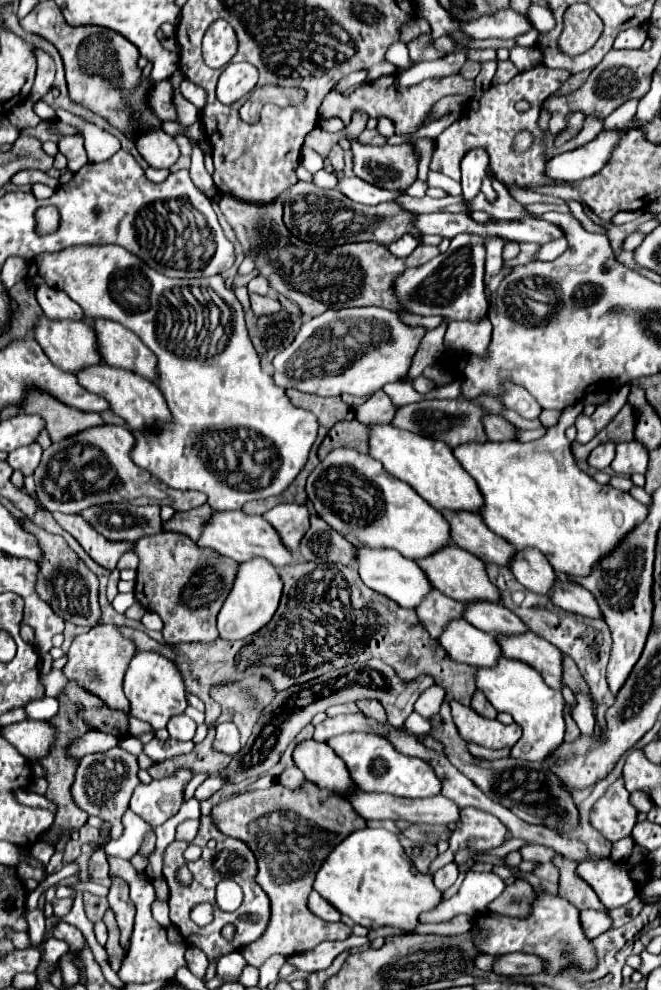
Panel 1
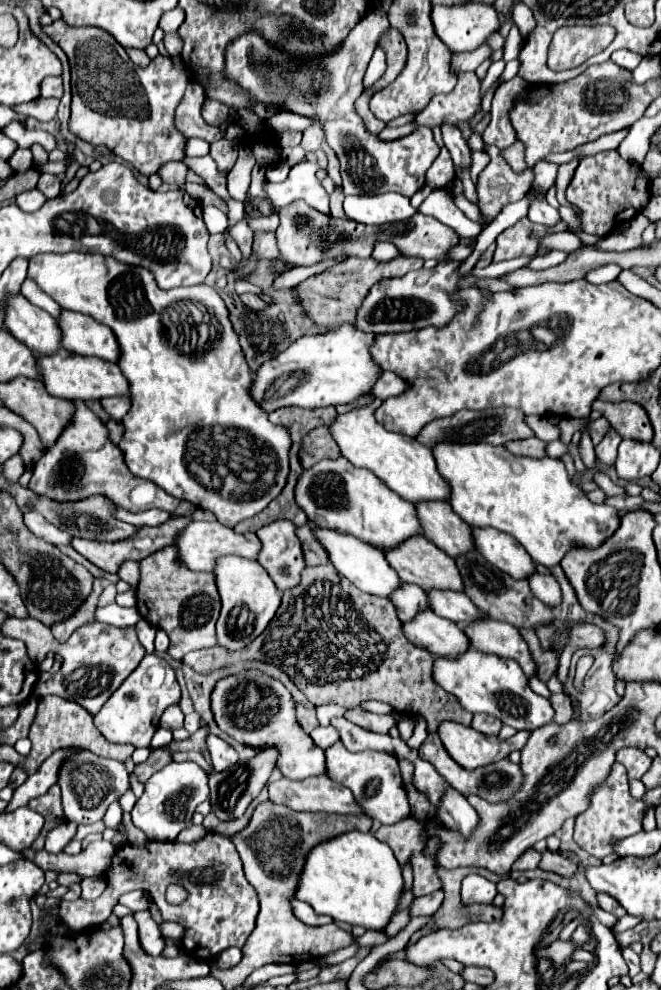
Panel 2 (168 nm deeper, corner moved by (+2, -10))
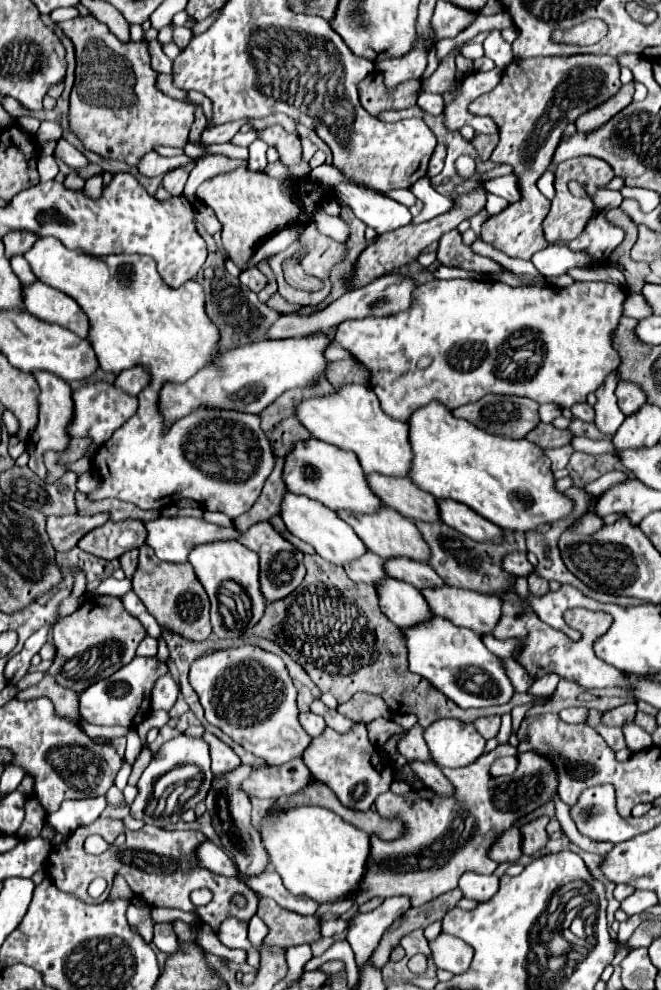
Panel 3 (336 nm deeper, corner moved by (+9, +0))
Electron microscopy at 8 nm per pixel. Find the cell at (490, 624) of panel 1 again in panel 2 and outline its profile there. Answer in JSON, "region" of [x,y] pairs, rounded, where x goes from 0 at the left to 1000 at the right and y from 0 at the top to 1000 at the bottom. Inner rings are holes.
{"region":[[[646,596],[646,606],[649,606],[649,614],[670,622],[685,626],[694,632],[703,632],[716,626],[734,624],[722,612],[716,612],[716,608],[710,608],[710,604],[703,602],[703,598],[688,598],[688,596]]]}

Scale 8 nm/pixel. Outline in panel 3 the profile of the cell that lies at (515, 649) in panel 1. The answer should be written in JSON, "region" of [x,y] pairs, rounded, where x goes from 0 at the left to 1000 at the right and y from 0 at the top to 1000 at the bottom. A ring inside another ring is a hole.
{"region":[[[684,592],[638,596],[638,600],[660,622],[669,622],[690,632],[711,634],[726,642],[744,640],[759,622],[759,606],[753,602]]]}

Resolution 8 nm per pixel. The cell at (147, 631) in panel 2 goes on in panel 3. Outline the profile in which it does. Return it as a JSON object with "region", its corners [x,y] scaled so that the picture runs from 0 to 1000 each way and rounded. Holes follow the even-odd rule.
{"region":[[[218,642],[218,646],[215,646],[215,651],[209,653],[209,663],[236,663],[236,655],[239,655],[239,651],[236,651],[236,646],[230,644],[230,642]]]}

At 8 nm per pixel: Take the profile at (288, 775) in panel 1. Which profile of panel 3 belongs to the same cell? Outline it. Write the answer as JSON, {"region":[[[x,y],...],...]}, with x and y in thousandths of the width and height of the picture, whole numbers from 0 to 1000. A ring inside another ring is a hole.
{"region":[[[448,766],[427,774],[402,774],[384,778],[381,784],[366,792],[366,796],[375,804],[418,808],[424,804],[454,800],[457,796],[463,796],[463,792],[472,792],[475,788],[481,786],[463,776],[457,766]]]}

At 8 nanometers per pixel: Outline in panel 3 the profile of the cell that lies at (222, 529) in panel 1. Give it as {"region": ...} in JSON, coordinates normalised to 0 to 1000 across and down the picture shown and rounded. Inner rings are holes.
{"region":[[[236,523],[221,529],[224,549],[233,554],[242,566],[254,568],[281,568],[284,560],[300,549],[330,547],[330,545],[357,545],[363,537],[357,533],[336,533],[306,523]]]}

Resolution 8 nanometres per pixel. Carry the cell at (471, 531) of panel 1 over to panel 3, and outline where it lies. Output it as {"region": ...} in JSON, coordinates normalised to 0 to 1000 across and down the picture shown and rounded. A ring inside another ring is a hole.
{"region":[[[557,479],[560,493],[575,501],[575,505],[596,513],[602,519],[620,525],[666,527],[663,507],[654,499],[626,491],[617,483],[593,483],[578,479]]]}

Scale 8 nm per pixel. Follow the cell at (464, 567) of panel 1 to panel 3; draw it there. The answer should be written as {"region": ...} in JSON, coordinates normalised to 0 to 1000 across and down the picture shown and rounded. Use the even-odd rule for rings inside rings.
{"region":[[[581,511],[572,519],[530,519],[530,517],[514,517],[514,521],[536,533],[536,537],[551,545],[554,554],[578,562],[581,566],[590,566],[596,562],[632,566],[632,568],[648,568],[651,566],[651,552],[638,545],[638,539],[632,539],[632,533],[623,525],[605,521],[599,515]]]}

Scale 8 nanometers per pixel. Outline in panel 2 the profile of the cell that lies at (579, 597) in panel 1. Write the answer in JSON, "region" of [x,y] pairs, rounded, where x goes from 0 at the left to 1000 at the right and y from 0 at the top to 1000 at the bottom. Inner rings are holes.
{"region":[[[806,580],[800,584],[800,592],[806,596],[806,600],[812,600],[812,604],[818,604],[818,608],[831,610],[831,612],[843,612],[843,604],[849,604],[849,596],[843,596],[843,586],[831,580]]]}

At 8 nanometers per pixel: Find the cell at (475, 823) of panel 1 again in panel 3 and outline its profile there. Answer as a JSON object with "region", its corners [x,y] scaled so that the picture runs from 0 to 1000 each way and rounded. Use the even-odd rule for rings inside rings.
{"region":[[[620,770],[626,780],[635,784],[635,788],[644,792],[644,796],[663,800],[666,804],[684,804],[687,794],[675,788],[669,778],[660,772],[641,772],[641,770]]]}

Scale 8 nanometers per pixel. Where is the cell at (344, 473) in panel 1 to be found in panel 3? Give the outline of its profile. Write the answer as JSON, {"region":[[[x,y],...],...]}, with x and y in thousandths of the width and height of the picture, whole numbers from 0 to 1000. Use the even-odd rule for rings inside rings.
{"region":[[[481,442],[445,448],[445,455],[433,461],[427,485],[433,487],[433,493],[439,497],[469,501],[472,505],[493,509],[505,517],[526,515],[533,519],[566,519],[581,511],[578,505],[572,505],[572,501],[557,491],[542,463],[533,457],[514,455],[502,448],[490,448]]]}

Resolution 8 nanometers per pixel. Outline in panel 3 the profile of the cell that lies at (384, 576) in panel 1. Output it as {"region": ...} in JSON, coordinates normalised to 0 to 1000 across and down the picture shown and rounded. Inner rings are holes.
{"region":[[[436,497],[430,501],[430,507],[427,507],[427,525],[433,529],[433,533],[451,541],[454,545],[466,547],[490,566],[502,568],[502,570],[511,570],[511,572],[523,572],[536,566],[542,566],[545,562],[554,560],[554,552],[551,547],[542,543],[542,539],[530,533],[530,529],[523,529],[505,515],[487,511],[484,507],[478,505],[469,505],[463,501],[451,501],[451,499],[442,499]]]}

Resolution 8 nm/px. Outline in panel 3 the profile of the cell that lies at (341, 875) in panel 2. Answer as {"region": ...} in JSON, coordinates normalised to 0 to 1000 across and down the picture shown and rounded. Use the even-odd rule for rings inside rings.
{"region":[[[460,814],[460,816],[439,816],[433,820],[411,820],[396,828],[396,851],[408,863],[408,873],[424,883],[430,895],[442,903],[460,903],[478,909],[481,913],[505,913],[514,909],[526,909],[533,903],[542,901],[551,883],[554,883],[554,869],[560,863],[560,844],[545,836],[520,830],[511,822],[481,816],[481,814]]]}

